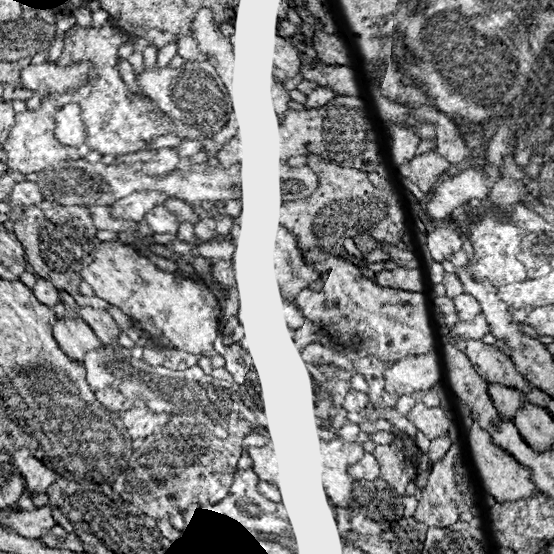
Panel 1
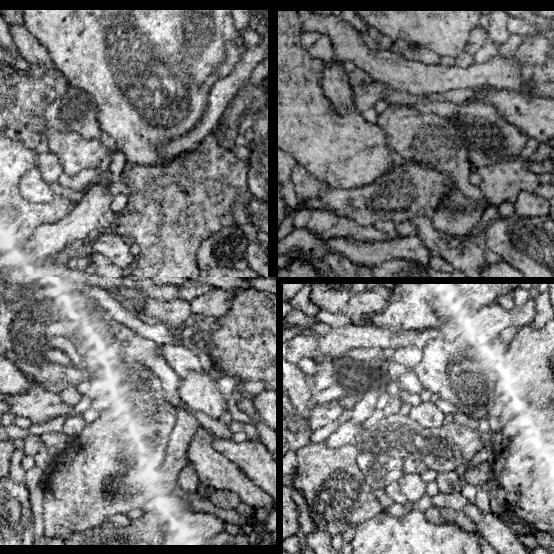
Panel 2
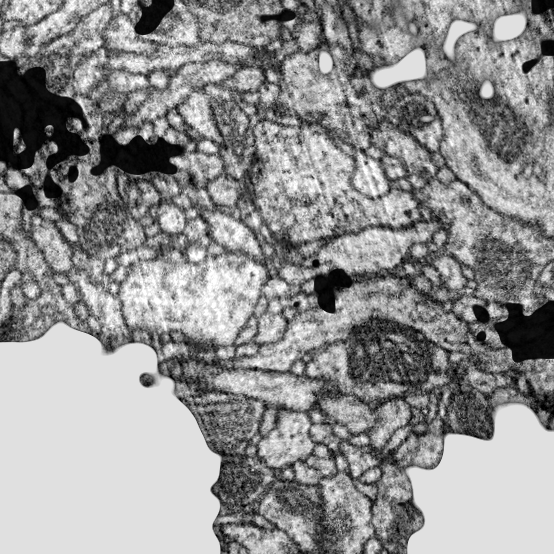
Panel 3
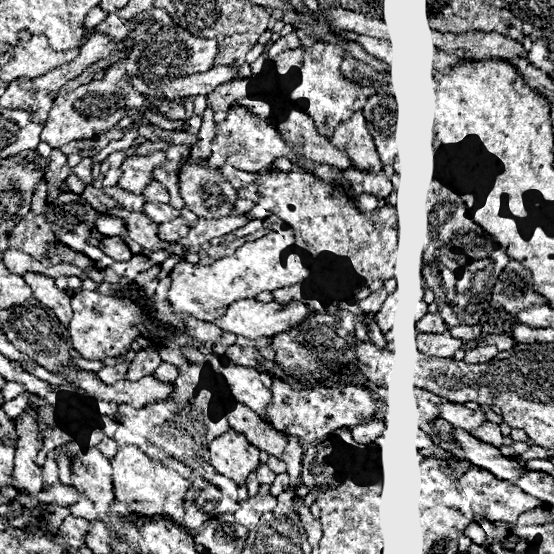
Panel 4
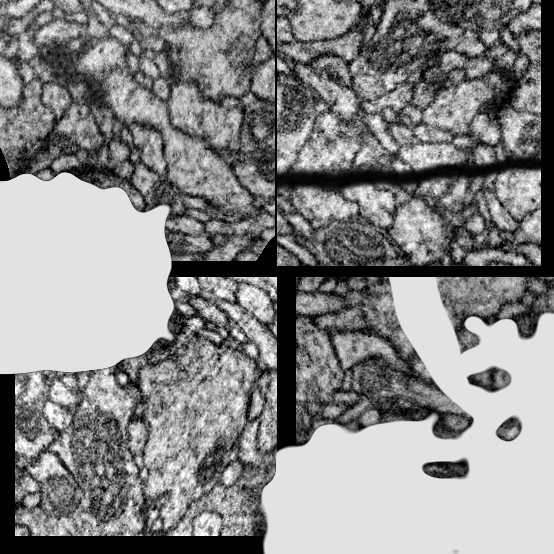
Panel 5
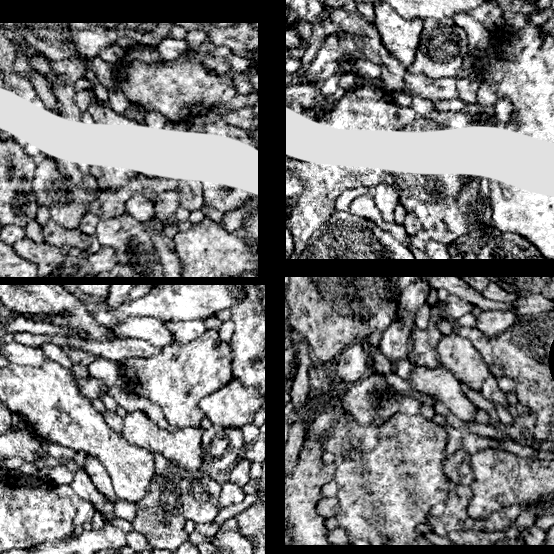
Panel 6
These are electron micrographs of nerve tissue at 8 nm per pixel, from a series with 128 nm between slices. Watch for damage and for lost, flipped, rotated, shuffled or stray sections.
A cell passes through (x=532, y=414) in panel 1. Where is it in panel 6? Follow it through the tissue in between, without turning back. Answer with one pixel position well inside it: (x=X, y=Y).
(x=459, y=356)

